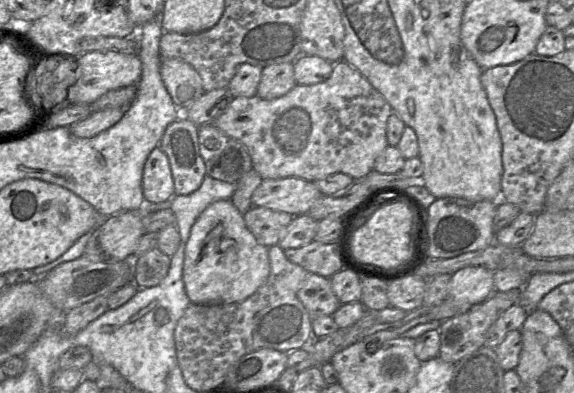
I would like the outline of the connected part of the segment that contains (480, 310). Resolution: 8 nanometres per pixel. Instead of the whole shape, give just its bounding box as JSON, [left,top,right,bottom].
[438,290,519,364]

